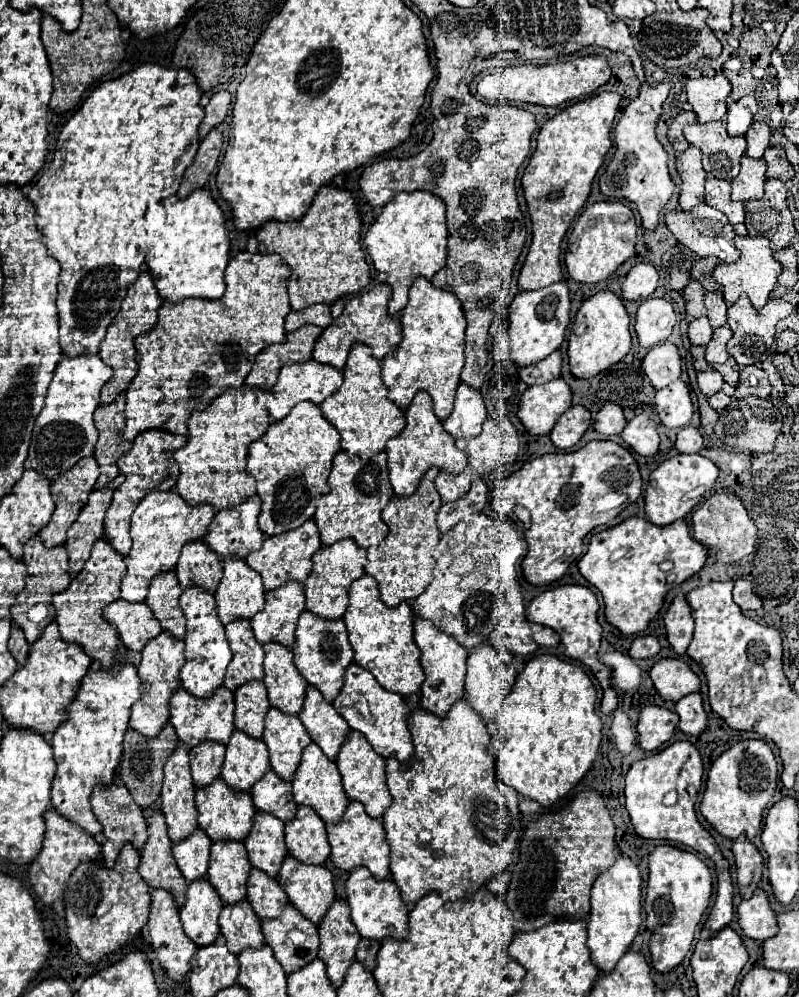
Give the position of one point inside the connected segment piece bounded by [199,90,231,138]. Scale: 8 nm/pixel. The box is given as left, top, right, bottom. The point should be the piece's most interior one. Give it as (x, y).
(215, 112)

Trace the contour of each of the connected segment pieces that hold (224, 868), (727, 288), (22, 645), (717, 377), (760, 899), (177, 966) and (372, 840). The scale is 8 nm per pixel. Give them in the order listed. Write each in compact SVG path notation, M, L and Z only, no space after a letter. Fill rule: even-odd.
M217 840L211 846L209 882L215 886L223 902L245 898L245 884L251 870L247 850L241 840Z
M737 236L735 238L735 246L739 248L741 256L737 262L733 264L717 264L717 268L713 270L713 278L723 284L723 298L733 304L739 300L741 294L747 294L753 308L761 310L763 304L767 304L769 300L769 292L773 290L773 286L777 284L777 278L781 274L781 264L773 258L773 252L769 248L769 240L767 238L749 238L749 236Z
M13 624L13 628L11 628L9 650L13 652L13 656L15 656L15 660L17 660L19 664L25 664L25 660L27 660L27 652L29 652L29 642L25 640L23 630L21 630L17 624Z
M709 368L709 370L697 374L697 384L699 384L699 390L709 398L709 396L713 396L713 394L717 394L721 390L723 378L721 378L721 374L717 370Z
M757 888L749 900L743 900L737 908L739 912L739 926L743 928L745 936L753 940L767 940L769 936L775 936L779 926L775 920L775 912L769 904L767 892L763 888Z
M151 888L149 890L149 896L151 896L151 912L149 912L149 936L151 936L151 944L153 944L153 950L159 958L159 962L163 964L163 970L173 978L173 980L183 980L185 974L189 972L189 964L191 964L191 958L193 958L193 952L197 950L195 942L187 938L187 934L183 932L181 928L181 922L179 922L179 910L177 910L177 904L175 904L175 898L169 890L165 888Z
M357 800L349 802L341 820L337 824L327 824L325 828L331 844L331 860L337 868L349 872L355 866L367 866L369 872L379 880L389 876L389 844L385 840L383 822L379 818L371 818L363 804L357 804Z

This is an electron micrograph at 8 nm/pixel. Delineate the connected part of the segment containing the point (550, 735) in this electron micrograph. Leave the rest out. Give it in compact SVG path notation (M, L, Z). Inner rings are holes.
M541 654L527 660L523 672L517 674L509 696L503 700L501 714L497 716L491 730L491 742L495 748L495 758L499 762L499 780L505 786L515 788L519 794L537 800L541 806L551 806L563 800L569 790L587 774L601 744L603 726L595 712L595 700L595 686L579 664L561 660L555 654Z

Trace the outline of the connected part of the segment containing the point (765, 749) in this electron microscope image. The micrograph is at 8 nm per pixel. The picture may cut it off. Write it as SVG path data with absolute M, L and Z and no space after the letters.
M743 740L725 750L713 764L707 774L707 788L703 794L703 802L699 806L705 820L723 836L737 838L739 834L747 834L749 840L757 836L763 822L763 812L773 804L773 794L777 790L777 762L773 750L765 740Z

